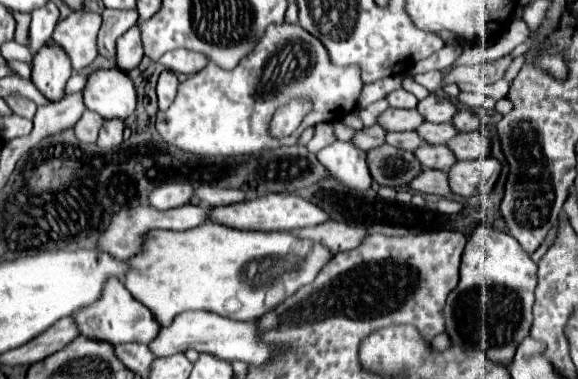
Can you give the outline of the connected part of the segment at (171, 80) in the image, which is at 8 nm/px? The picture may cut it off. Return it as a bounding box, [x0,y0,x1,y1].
[156,70,180,110]

